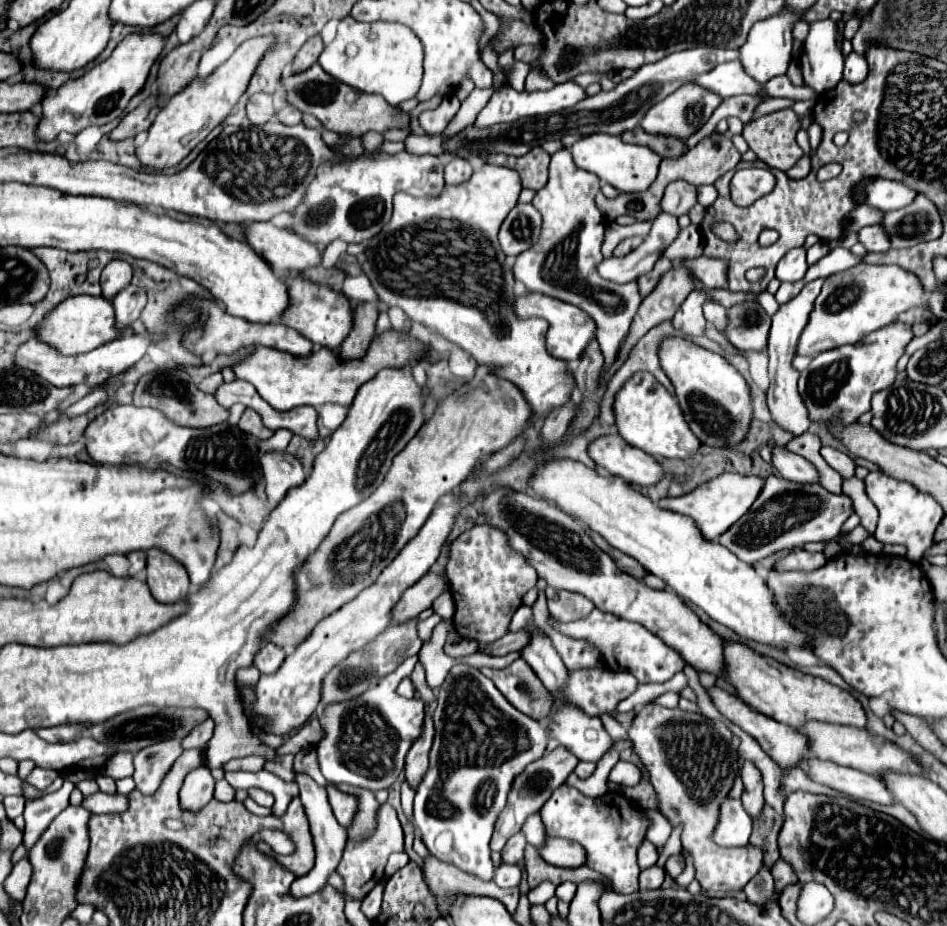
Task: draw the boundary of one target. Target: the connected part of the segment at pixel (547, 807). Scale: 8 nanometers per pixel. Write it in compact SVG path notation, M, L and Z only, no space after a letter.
M567 784L559 786L553 796L541 808L541 820L545 824L547 836L569 838L579 842L587 852L587 862L591 870L599 872L611 882L611 890L617 894L633 894L639 890L639 866L637 848L645 838L647 820L639 814L637 806L631 804L623 794L609 792L601 798L589 798L577 788Z

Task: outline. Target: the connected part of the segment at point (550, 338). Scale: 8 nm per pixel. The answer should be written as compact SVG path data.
M529 294L529 296L521 296L517 298L515 304L515 312L521 318L545 318L549 322L549 332L547 332L547 350L555 356L555 358L563 358L567 362L577 360L585 348L589 346L591 340L597 338L597 324L595 320L591 320L591 316L587 316L587 312L583 312L581 308L575 308L573 304L555 300L551 296L543 296L543 294Z

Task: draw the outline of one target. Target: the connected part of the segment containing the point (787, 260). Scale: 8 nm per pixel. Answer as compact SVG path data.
M795 248L779 260L775 276L779 282L797 282L805 276L807 266L809 264L805 260L805 248Z

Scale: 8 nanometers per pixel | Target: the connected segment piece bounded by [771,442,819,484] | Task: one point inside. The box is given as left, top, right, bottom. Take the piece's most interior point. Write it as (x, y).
(795, 468)

